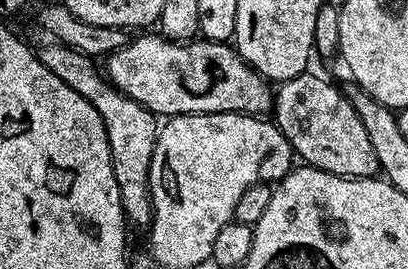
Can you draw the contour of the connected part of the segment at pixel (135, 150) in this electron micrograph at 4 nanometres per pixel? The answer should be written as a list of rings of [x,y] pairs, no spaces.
[[[48,44],[45,50],[39,51],[40,62],[62,80],[78,96],[82,96],[102,116],[102,124],[106,128],[106,140],[110,144],[110,160],[114,168],[114,180],[118,180],[120,203],[124,209],[124,217],[141,228],[147,227],[152,221],[152,197],[148,181],[150,180],[150,160],[154,156],[157,115],[151,114],[138,100],[130,100],[130,96],[122,93],[117,86],[108,81],[105,71],[98,67],[97,59],[89,54],[78,52],[63,44]]]

